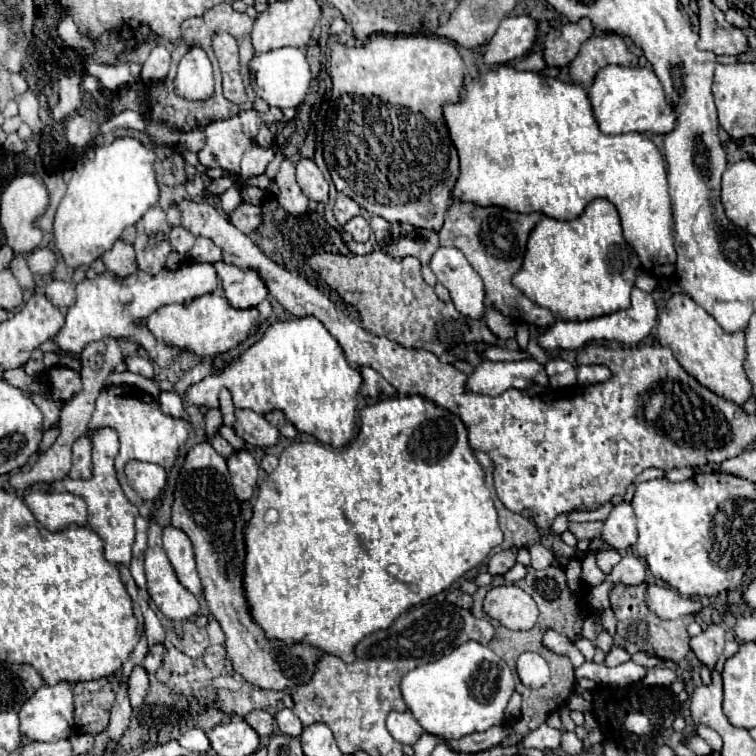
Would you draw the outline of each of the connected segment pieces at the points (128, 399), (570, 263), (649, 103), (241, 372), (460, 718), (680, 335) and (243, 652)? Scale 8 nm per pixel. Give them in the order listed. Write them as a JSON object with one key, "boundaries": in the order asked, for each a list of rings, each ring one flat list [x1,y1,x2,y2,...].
{"boundaries":[[[106,386,100,392,100,396,96,398,96,410,92,414,88,430,100,428,100,426,112,426,120,434,120,454,116,458,116,474,118,474,118,480,120,480,126,497,137,507,143,501,128,484,124,472,126,462,130,462,132,458,140,458,140,460,148,460,152,464,158,464,158,466,170,470,174,466,180,446,188,440,188,436,192,432,192,426,186,420,166,416,160,410,156,398,152,398,146,392,140,392,138,388,132,388,132,386]],[[598,198,576,220,564,222,544,216,530,232,522,268,512,276,512,284,554,316,582,322,628,308,638,268,640,260,622,236,616,208]],[[606,66,596,74,588,96,594,106,594,116,604,134,624,134,624,132,650,132,668,134,674,130,678,114,668,104,664,88,658,76,648,68,624,68]],[[312,316,296,318,288,322,274,322,266,328,264,336,252,344,238,362,230,364,222,374,210,374,202,382,192,384,186,390,186,402,206,408,218,408,218,392,226,386,232,392,234,406,254,410,258,414,266,414,270,410,282,410,286,418,298,428,298,432,312,434,316,440,330,444,334,448,342,448,354,434,356,420,356,404,358,390,362,386,362,376,356,368,346,362,346,356,340,344,332,338,332,334,324,328,324,324]],[[466,642,448,656,410,670,402,678,400,690,424,732,444,740,458,740,504,722,504,708,514,692,514,676,508,664,488,646]],[[674,294,658,318,658,342,668,346,680,366,714,394,742,406,752,396,752,384,744,372,744,332,726,334,718,322,686,294]],[[208,442,194,444,186,454,174,490,172,526,184,530,192,540,198,574,204,584,204,598,226,634,224,646,234,670,264,690,284,690,306,684,316,672,316,662,322,652,306,644,288,646,282,640,268,640,264,630,252,620,242,586,246,548,240,502,234,496,226,460]]]}

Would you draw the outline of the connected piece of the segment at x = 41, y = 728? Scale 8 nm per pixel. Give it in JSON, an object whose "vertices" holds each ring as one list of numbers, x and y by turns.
{"vertices":[[60,682,56,686,44,684,28,698,20,712,20,732,30,740,56,742,68,738,72,732,72,686]]}

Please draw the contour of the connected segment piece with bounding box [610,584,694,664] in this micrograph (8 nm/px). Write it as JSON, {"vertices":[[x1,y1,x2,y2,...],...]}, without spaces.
{"vertices":[[618,584,618,586,614,586,614,590,610,592,610,604,612,604,612,610,618,620,616,634,614,634,616,646,624,648,628,654,648,652,658,658,672,660,676,664,686,660,686,656,690,652,690,644,688,644,690,636,686,632,686,626,694,620,694,616,682,616,678,620,660,620,654,612,648,612,648,606,644,604,644,584,640,584,640,586]]}

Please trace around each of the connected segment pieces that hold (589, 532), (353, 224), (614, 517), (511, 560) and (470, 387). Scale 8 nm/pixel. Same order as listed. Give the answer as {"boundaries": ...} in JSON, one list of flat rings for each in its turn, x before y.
{"boundaries":[[[569,522,568,525,568,530,578,540,592,540,592,538,596,538,600,528,602,528,602,522,584,522,584,524]],[[356,216,350,222,344,224,344,230,356,240,356,242,366,242,370,238,370,224,364,216]],[[620,502,604,520,602,540,614,550,624,552,636,544,636,536,636,516,632,512,632,506,628,502]],[[516,548,512,550,504,550,504,552,496,552,490,562,488,562,488,572,490,574,506,574,514,564,516,564]],[[532,358,520,362,480,362,468,376,466,390,472,394,498,396,508,388,524,390,532,382,550,388,544,366]]]}

